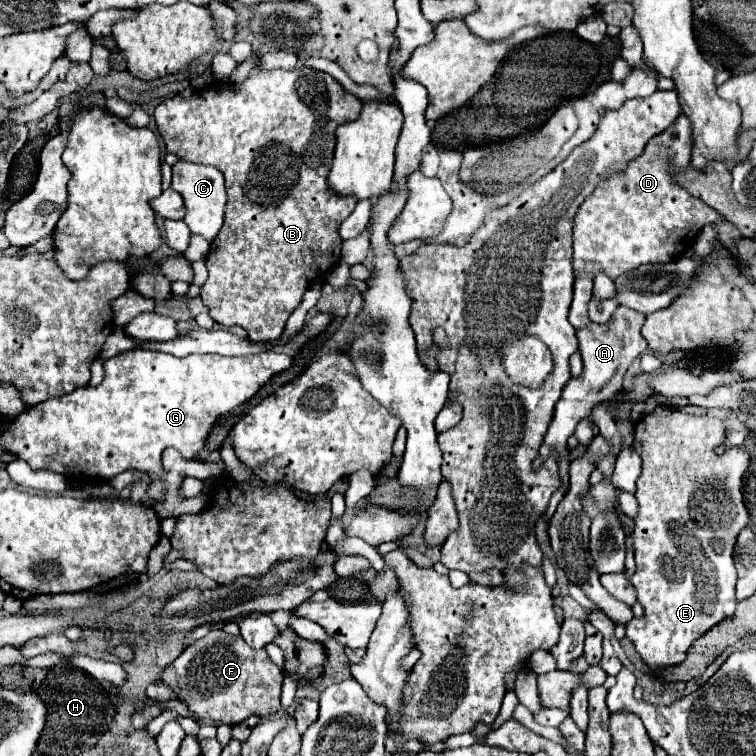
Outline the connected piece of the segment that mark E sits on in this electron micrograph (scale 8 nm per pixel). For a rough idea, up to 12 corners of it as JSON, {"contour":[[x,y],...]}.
{"contour":[[656,409],[626,637],[650,669],[736,611],[744,447]]}

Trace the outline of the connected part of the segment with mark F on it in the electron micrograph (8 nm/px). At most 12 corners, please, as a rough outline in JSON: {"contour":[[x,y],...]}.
{"contour":[[210,631],[162,681],[200,717],[236,725],[280,709],[264,649]]}

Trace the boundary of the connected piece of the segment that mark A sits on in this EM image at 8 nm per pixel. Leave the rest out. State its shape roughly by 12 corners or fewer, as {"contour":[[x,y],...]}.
{"contour":[[621,305],[578,331],[584,371],[570,379],[532,463],[566,453],[596,403],[622,389],[648,347],[644,317]]}

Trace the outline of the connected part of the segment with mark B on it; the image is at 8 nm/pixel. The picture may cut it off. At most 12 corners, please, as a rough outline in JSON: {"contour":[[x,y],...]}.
{"contour":[[306,67],[156,107],[226,177],[200,291],[276,341],[340,261],[332,195],[362,101]]}

